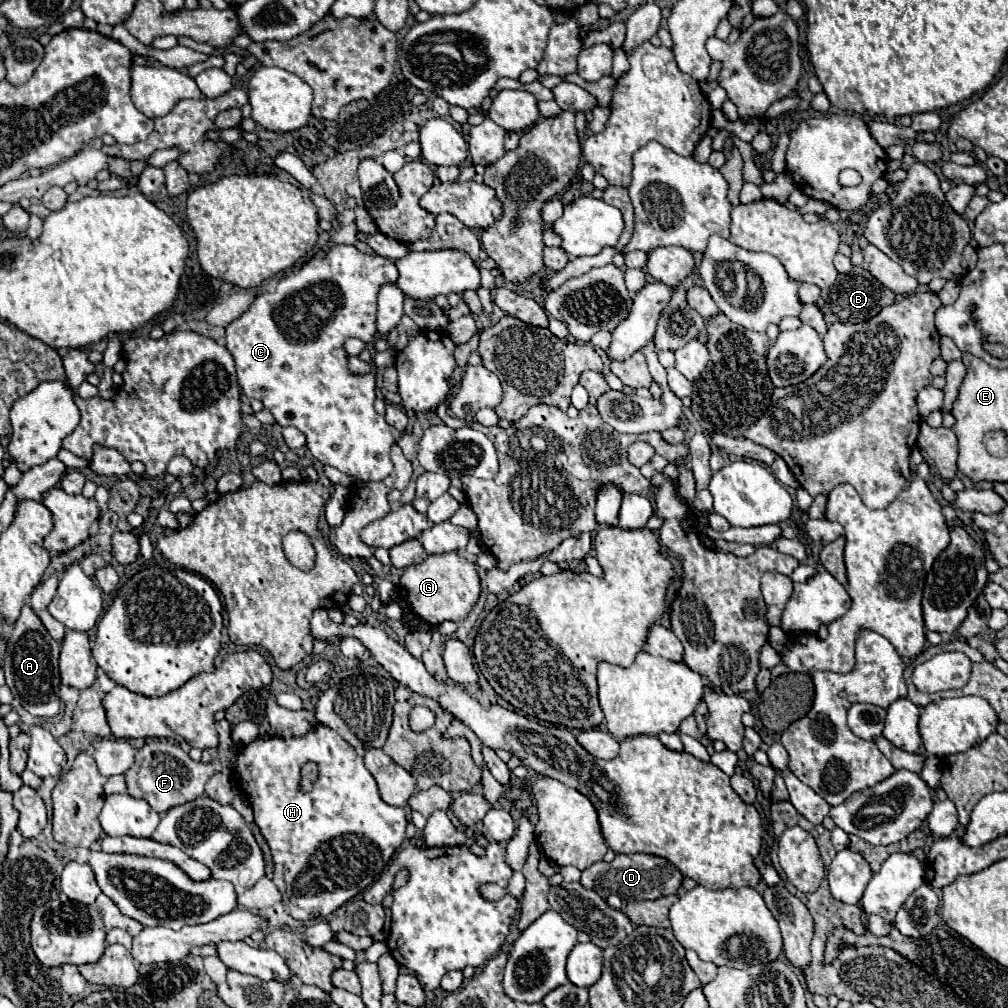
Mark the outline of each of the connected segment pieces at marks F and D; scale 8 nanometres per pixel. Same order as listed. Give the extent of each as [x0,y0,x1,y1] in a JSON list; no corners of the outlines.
[[124,719,236,814],[580,854,682,900]]

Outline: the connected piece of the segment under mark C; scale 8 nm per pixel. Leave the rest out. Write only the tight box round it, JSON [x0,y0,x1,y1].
[226,246,400,482]

